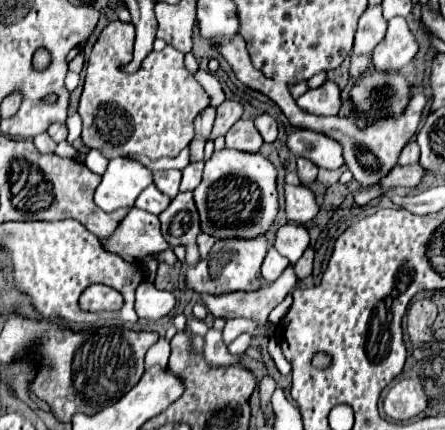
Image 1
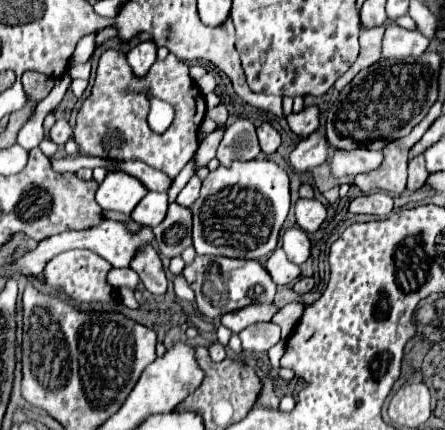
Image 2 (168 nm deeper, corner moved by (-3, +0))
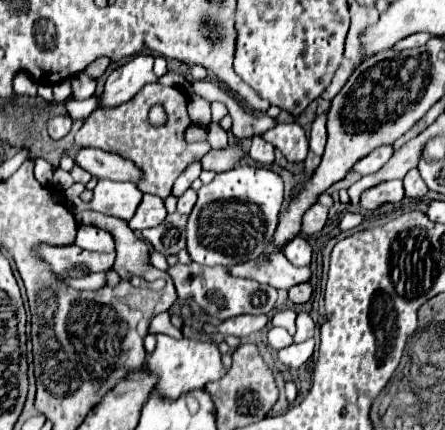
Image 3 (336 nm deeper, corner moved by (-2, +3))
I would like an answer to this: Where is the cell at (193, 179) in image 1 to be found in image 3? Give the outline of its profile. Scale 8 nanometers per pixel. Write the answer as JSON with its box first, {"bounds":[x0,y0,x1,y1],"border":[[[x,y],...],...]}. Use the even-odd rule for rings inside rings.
{"bounds":[177,189,197,215],"border":[[[187,189],[187,191],[179,197],[179,201],[177,201],[177,211],[183,213],[183,215],[189,215],[191,209],[193,209],[193,205],[195,205],[195,201],[197,201],[197,193],[195,193],[193,189]]]}

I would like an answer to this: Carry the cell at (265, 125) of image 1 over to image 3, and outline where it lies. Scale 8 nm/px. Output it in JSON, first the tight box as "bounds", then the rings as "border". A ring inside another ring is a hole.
{"bounds":[249,137,275,167],"border":[[[253,137],[253,145],[251,145],[251,151],[249,151],[249,157],[253,161],[257,161],[259,165],[267,165],[269,167],[275,161],[275,149],[267,141],[261,141],[261,137]]]}

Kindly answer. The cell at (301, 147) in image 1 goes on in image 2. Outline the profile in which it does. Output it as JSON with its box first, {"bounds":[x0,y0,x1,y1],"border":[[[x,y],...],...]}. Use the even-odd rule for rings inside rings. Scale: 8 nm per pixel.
{"bounds":[328,148,382,178],"border":[[[330,148],[328,166],[334,178],[356,176],[358,172],[370,172],[378,168],[382,162],[382,152],[368,148],[354,148],[354,152],[338,152],[338,148]]]}

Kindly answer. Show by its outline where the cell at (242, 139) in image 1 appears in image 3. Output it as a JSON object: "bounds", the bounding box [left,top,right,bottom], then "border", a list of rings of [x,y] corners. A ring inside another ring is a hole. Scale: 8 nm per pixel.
{"bounds":[201,143,241,173],"border":[[[233,143],[227,149],[213,149],[205,157],[201,157],[201,169],[203,171],[215,171],[223,173],[227,169],[233,169],[241,159],[241,145]]]}

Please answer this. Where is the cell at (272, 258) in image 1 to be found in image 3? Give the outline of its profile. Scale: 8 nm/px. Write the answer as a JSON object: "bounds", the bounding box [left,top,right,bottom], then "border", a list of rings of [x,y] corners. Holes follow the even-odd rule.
{"bounds":[229,253,311,289],"border":[[[275,253],[269,261],[249,261],[243,265],[229,267],[229,275],[235,277],[251,277],[259,283],[271,285],[275,289],[291,289],[293,285],[305,283],[311,277],[309,267],[295,267],[287,261],[283,253]]]}

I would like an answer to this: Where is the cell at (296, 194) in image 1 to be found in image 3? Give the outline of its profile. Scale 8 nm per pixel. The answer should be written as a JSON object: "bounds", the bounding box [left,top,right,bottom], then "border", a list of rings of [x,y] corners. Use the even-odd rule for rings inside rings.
{"bounds":[303,203,327,235],"border":[[[315,203],[305,215],[303,215],[303,233],[313,235],[319,233],[327,223],[327,207]]]}

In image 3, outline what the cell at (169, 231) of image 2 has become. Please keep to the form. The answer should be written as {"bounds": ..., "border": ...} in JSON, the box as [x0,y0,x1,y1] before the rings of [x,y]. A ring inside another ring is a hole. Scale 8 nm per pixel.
{"bounds":[141,213,187,255],"border":[[[173,213],[167,215],[167,219],[161,225],[141,231],[141,235],[153,245],[155,251],[163,255],[177,255],[185,247],[185,223],[187,215]]]}

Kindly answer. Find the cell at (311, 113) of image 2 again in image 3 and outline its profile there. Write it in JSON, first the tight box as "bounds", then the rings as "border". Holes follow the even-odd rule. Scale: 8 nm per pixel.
{"bounds":[261,123,309,163],"border":[[[297,123],[275,125],[273,129],[265,131],[261,137],[269,141],[275,149],[279,149],[289,163],[301,163],[307,157],[307,151],[309,151],[307,137]]]}

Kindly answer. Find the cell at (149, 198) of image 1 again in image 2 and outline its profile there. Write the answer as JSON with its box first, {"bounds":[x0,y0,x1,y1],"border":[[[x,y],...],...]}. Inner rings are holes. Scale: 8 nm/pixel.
{"bounds":[132,192,168,226],"border":[[[148,192],[140,202],[138,208],[134,208],[132,212],[132,220],[136,220],[138,224],[146,224],[146,226],[158,226],[168,210],[168,194],[164,192]]]}

